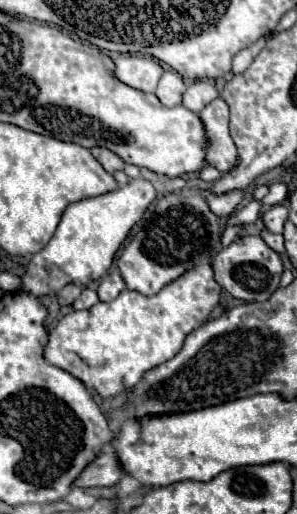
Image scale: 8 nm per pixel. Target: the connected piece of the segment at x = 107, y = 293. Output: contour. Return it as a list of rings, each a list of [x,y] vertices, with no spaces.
[[[111,268],[103,278],[101,278],[101,284],[97,288],[97,294],[101,298],[101,302],[111,302],[113,298],[119,296],[119,292],[125,290],[125,280],[121,278],[119,270],[117,268]]]

